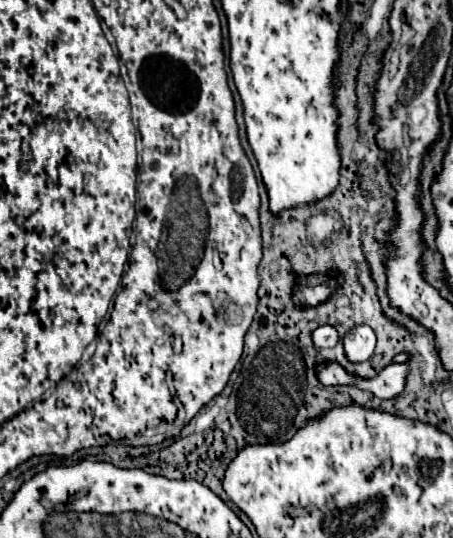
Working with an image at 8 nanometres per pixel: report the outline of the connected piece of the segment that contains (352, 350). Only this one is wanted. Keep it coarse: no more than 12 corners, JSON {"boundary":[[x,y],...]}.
{"boundary":[[355,325],[343,335],[345,357],[363,363],[375,351],[375,333]]}

